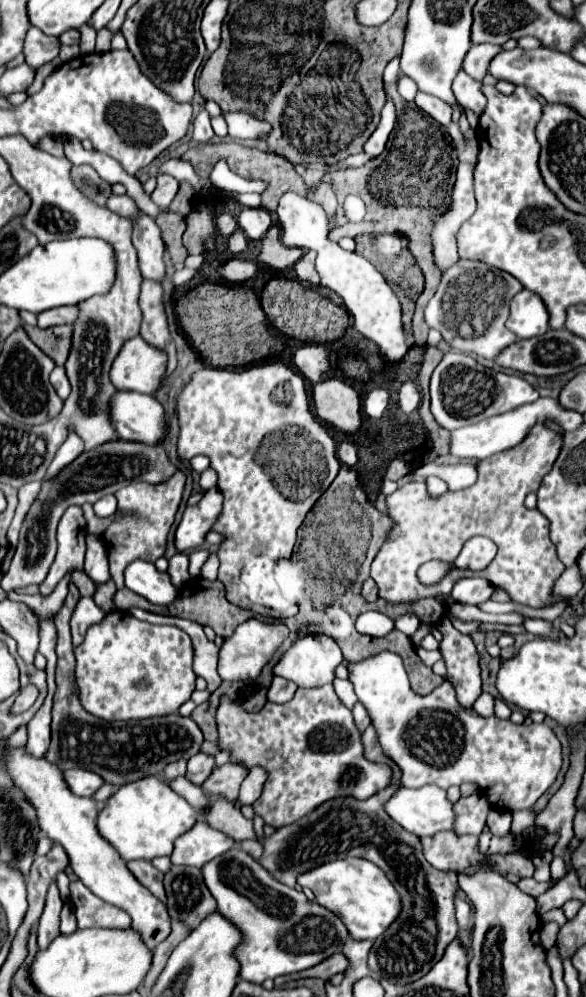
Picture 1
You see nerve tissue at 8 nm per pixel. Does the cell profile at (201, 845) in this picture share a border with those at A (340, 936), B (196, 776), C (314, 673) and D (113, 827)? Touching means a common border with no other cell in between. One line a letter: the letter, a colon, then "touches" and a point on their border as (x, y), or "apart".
A: touches (219, 855)
B: apart
C: apart
D: touches (181, 835)

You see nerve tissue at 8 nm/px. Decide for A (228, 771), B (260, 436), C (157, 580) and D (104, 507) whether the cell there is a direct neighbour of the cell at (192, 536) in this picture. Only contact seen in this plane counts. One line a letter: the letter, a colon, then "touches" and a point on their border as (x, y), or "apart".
A: apart
B: touches (221, 506)
C: apart
D: apart

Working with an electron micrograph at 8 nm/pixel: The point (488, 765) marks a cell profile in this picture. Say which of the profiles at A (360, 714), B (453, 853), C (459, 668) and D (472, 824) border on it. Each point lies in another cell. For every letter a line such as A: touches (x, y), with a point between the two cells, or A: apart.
A: touches (366, 711)
B: apart
C: touches (456, 695)
D: touches (486, 797)

